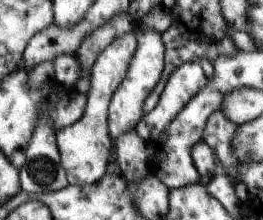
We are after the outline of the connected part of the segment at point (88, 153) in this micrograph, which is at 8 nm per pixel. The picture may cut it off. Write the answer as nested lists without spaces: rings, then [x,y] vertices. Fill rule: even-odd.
[[[129,32],[109,42],[109,46],[105,46],[103,52],[97,54],[89,72],[89,90],[87,90],[86,104],[81,118],[55,133],[60,165],[63,167],[68,184],[73,186],[93,184],[106,174],[105,168],[114,150],[113,141],[108,135],[106,119],[109,99],[127,72],[127,64],[135,52],[135,46],[137,42],[134,34]]]

